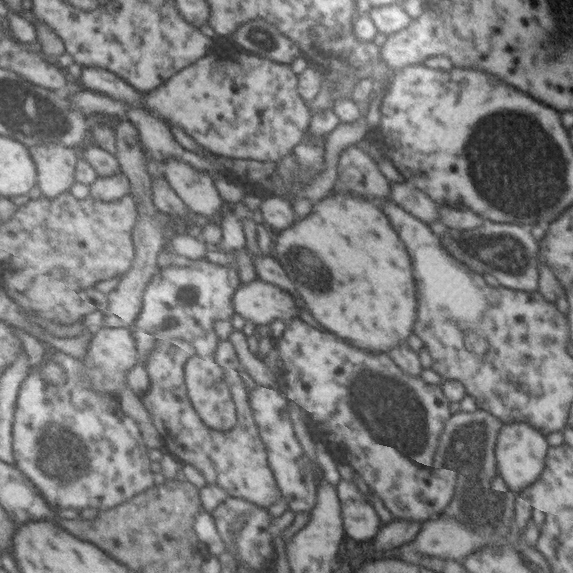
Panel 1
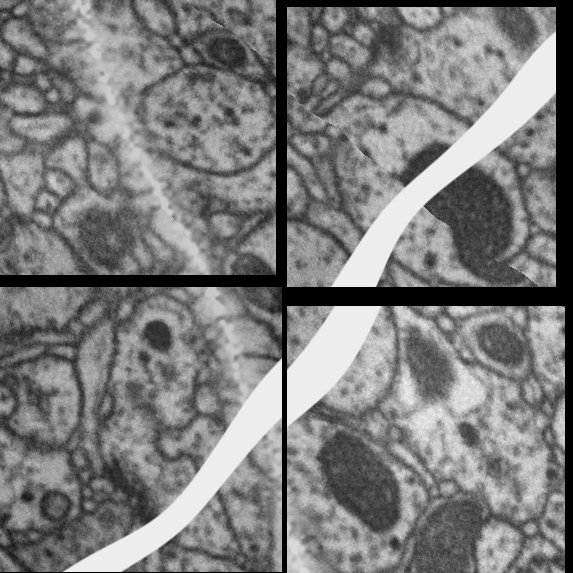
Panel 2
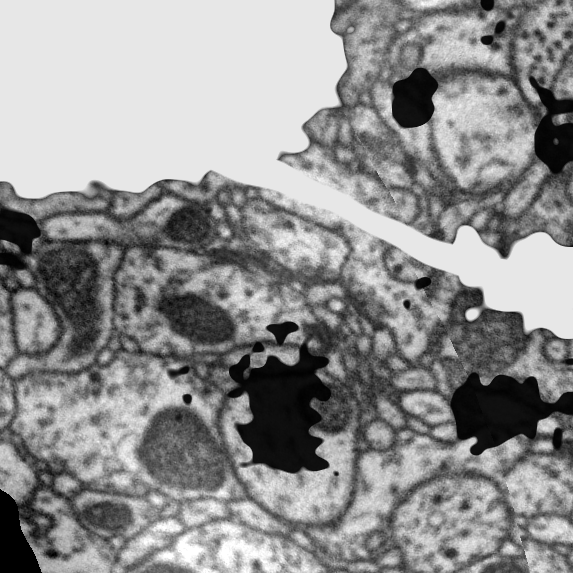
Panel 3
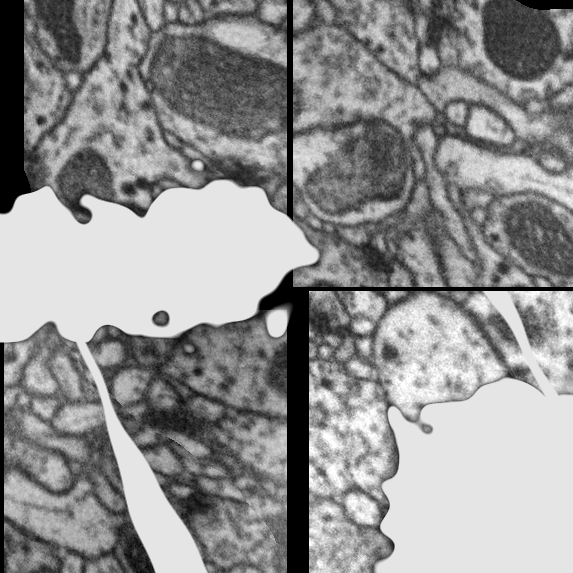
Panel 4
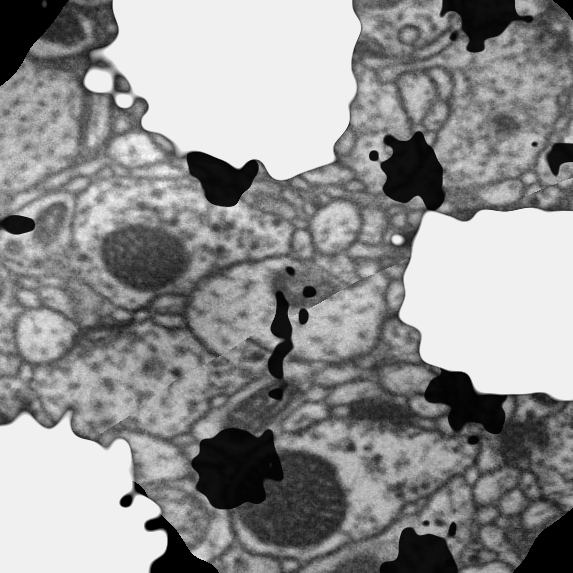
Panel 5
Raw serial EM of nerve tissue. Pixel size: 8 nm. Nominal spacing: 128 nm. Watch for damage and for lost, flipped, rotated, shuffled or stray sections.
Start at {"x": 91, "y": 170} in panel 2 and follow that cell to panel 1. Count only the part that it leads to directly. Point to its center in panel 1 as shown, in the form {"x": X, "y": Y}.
{"x": 126, "y": 301}

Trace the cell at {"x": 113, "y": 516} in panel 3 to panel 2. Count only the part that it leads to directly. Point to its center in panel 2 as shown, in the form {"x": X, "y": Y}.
{"x": 495, "y": 342}

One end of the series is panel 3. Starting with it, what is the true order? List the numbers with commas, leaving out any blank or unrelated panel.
3, 2, 1, 5, 4

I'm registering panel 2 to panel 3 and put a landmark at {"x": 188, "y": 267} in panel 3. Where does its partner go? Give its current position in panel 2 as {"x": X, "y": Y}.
{"x": 330, "y": 525}

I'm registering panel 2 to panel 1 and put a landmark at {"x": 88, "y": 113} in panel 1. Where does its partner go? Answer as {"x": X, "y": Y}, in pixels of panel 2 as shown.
{"x": 60, "y": 135}

